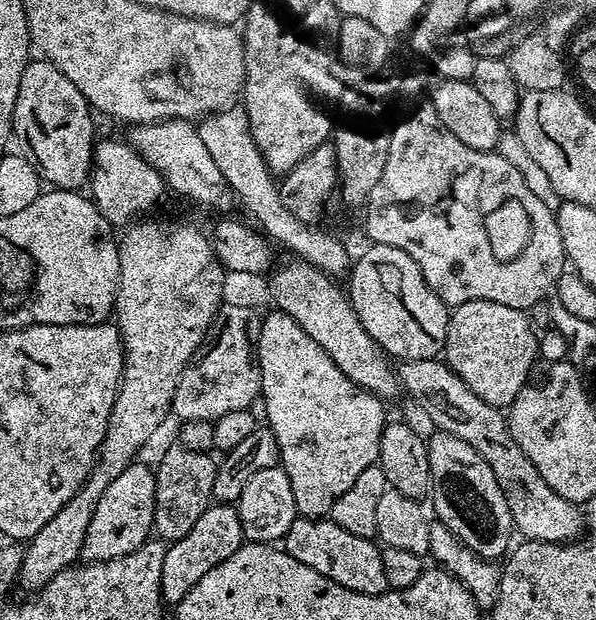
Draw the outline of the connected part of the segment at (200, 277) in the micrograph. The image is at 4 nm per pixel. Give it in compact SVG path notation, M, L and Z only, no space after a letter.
M151 220L128 225L118 239L119 283L113 322L119 327L123 341L123 375L105 440L99 446L99 456L89 476L73 500L26 543L17 581L20 591L37 591L49 584L57 572L80 561L85 532L89 532L89 520L93 520L97 500L105 496L105 488L121 476L123 469L140 457L139 449L169 418L181 372L195 357L216 312L224 305L225 271L215 256L210 237L187 222L170 226L167 222L147 221Z

